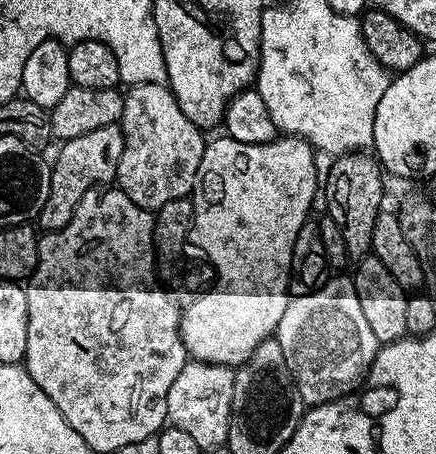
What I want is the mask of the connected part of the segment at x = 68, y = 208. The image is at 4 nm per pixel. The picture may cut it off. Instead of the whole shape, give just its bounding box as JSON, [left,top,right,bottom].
[37,124,123,233]

